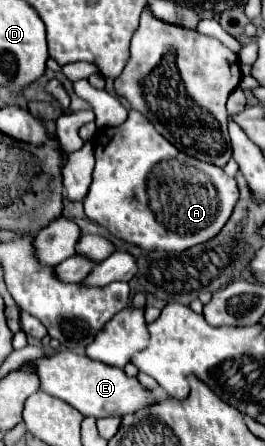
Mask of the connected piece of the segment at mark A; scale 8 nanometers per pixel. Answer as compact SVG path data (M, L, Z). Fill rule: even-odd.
M136 109L128 111L128 119L122 125L98 129L92 143L96 169L94 181L84 199L84 211L92 221L104 225L114 237L120 237L146 251L184 251L192 245L212 239L232 215L234 203L238 201L238 187L234 177L228 177L216 165L202 163L178 151Z

